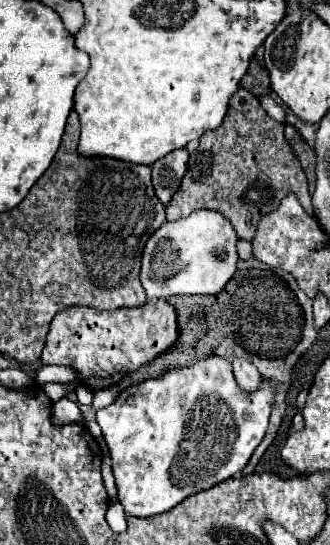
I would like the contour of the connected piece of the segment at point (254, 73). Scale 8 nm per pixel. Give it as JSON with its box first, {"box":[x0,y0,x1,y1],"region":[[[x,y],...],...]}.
{"box":[240,59,270,97],"region":[[[252,59],[250,69],[248,69],[246,77],[240,81],[240,85],[256,97],[270,95],[270,87],[264,87],[266,85],[266,71],[260,67],[260,63],[256,59]]]}

